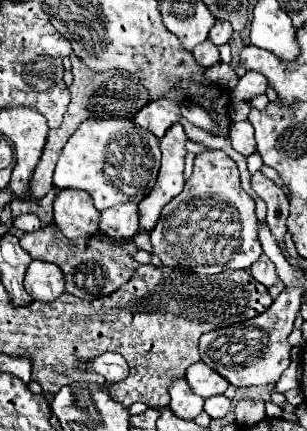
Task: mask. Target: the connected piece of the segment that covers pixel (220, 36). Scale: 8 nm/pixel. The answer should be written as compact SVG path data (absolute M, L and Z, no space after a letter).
M216 20L216 24L212 26L212 30L208 34L208 40L212 44L216 44L216 46L222 46L222 44L226 44L230 40L230 36L232 36L232 26L228 22Z

